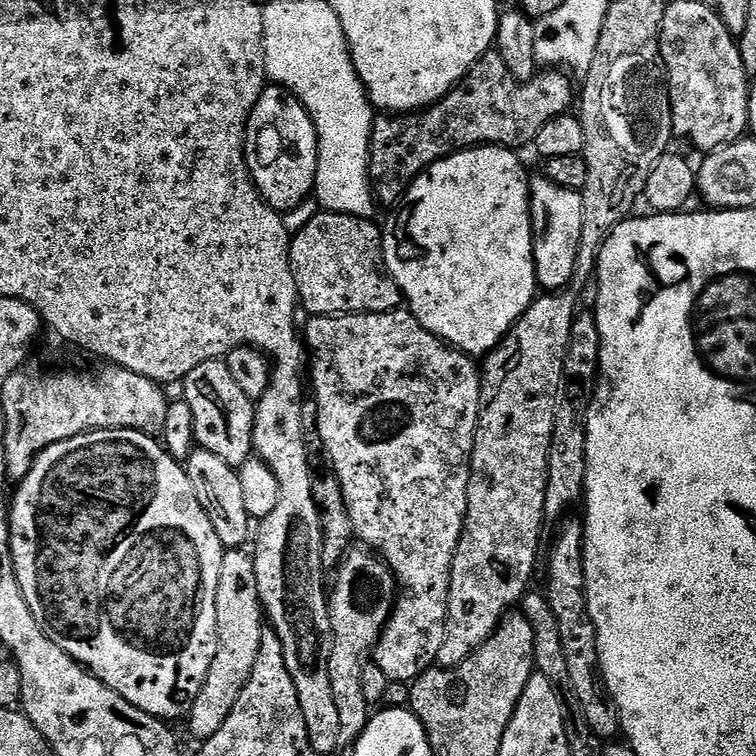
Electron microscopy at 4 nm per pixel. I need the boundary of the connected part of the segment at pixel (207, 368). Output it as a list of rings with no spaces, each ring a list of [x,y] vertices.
[[[223,359],[202,360],[191,365],[188,377],[184,380],[182,399],[187,402],[192,415],[192,434],[199,447],[210,450],[210,454],[218,454],[228,464],[239,466],[245,464],[253,455],[252,418],[254,415],[253,401],[248,399],[238,384],[234,382],[234,374],[230,374],[227,363]]]

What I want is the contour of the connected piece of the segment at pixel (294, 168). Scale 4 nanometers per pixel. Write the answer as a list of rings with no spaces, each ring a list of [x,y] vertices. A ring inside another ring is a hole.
[[[265,87],[264,93],[252,107],[252,113],[248,115],[248,127],[244,129],[244,161],[248,163],[248,173],[252,176],[252,183],[260,192],[260,197],[276,212],[289,214],[288,212],[294,211],[307,196],[309,199],[313,195],[318,162],[316,131],[300,101],[284,88]]]

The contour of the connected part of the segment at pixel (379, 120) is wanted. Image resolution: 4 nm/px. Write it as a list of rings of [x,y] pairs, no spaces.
[[[495,50],[488,51],[482,59],[474,62],[474,66],[467,72],[462,79],[457,82],[453,88],[445,94],[442,99],[436,104],[431,104],[428,108],[422,108],[419,112],[406,112],[403,114],[380,114],[373,119],[372,133],[370,134],[370,148],[368,150],[368,182],[372,186],[372,195],[377,201],[380,200],[384,204],[399,205],[403,201],[404,194],[408,190],[409,184],[416,179],[418,174],[422,174],[434,162],[445,160],[447,156],[452,156],[456,152],[463,152],[466,148],[479,148],[481,146],[499,146],[501,148],[511,148],[513,150],[520,150],[523,144],[531,145],[535,141],[538,130],[542,130],[542,126],[546,126],[546,122],[550,122],[550,118],[558,118],[565,115],[569,111],[568,108],[573,107],[574,104],[574,88],[572,92],[573,81],[569,79],[563,71],[560,70],[540,70],[536,75],[530,77],[529,80],[523,82],[518,81],[512,77],[510,70],[506,70],[506,62],[502,62],[499,52]]]

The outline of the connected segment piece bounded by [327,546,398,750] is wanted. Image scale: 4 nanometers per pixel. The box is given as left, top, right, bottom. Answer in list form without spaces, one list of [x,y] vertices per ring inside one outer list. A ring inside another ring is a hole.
[[[356,546],[344,553],[343,560],[335,569],[336,581],[331,581],[327,593],[329,626],[332,627],[332,649],[328,655],[330,690],[338,708],[339,747],[351,749],[367,726],[370,705],[362,698],[362,670],[369,663],[388,617],[392,615],[398,585],[392,569],[371,550]]]

